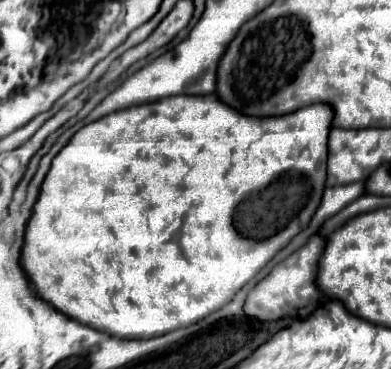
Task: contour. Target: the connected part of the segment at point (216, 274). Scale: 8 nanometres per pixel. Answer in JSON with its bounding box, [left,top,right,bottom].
[21,94,333,338]

